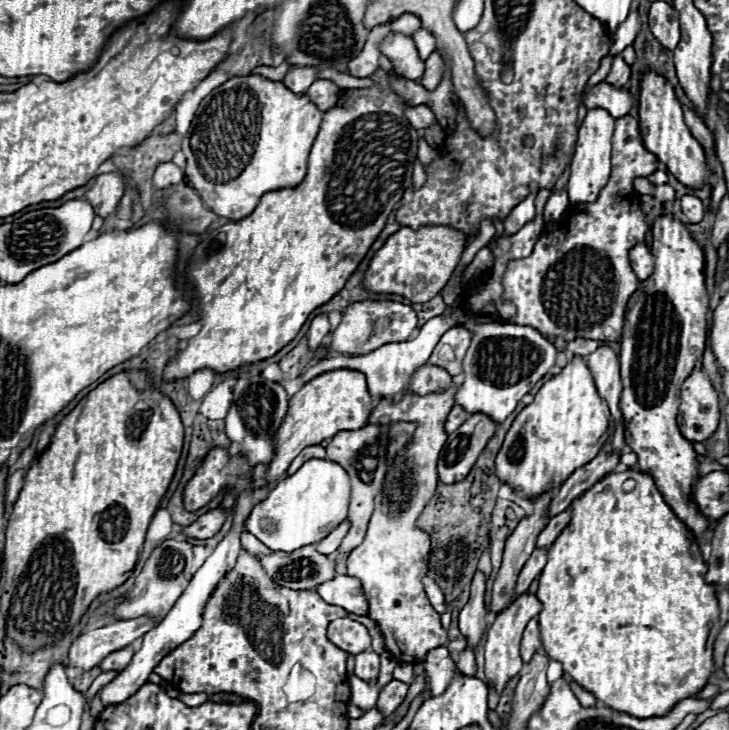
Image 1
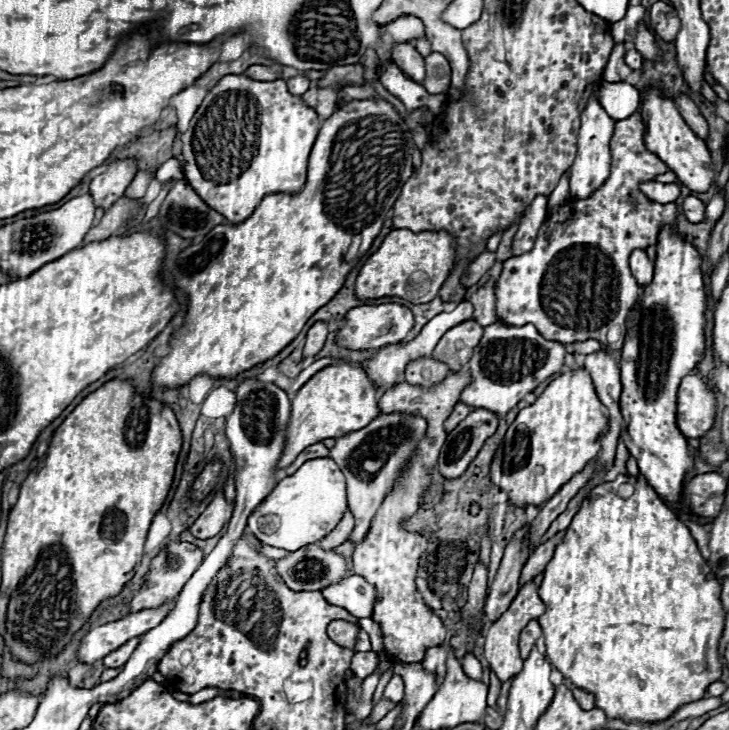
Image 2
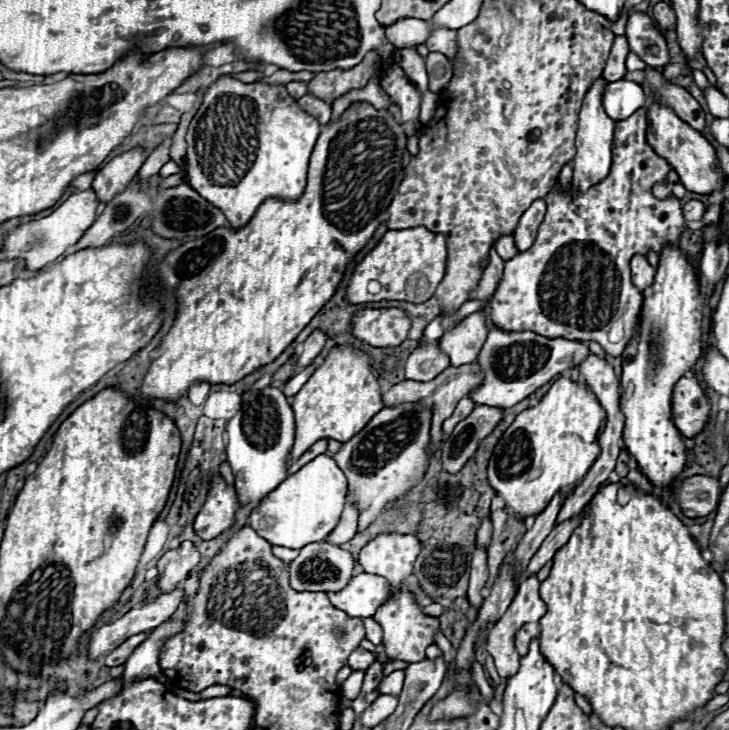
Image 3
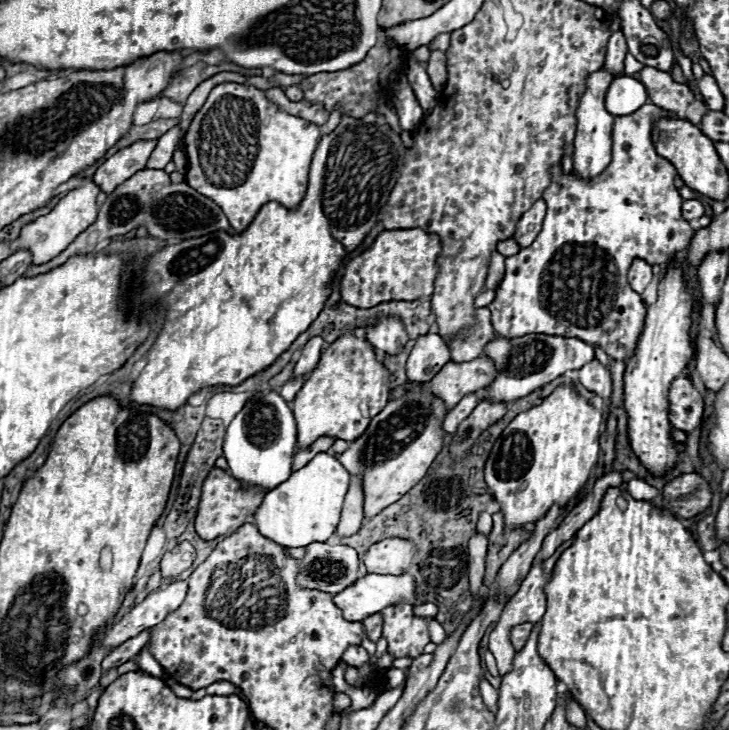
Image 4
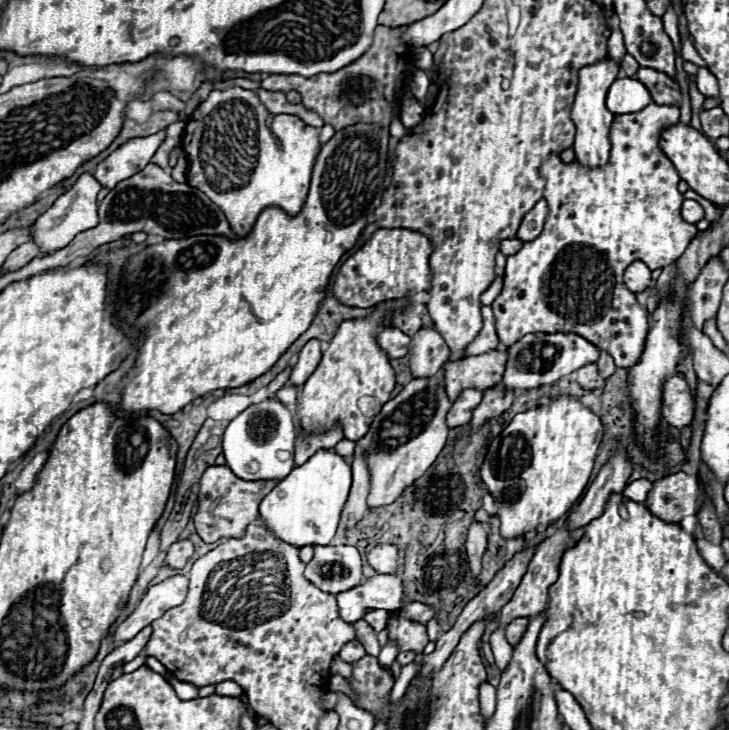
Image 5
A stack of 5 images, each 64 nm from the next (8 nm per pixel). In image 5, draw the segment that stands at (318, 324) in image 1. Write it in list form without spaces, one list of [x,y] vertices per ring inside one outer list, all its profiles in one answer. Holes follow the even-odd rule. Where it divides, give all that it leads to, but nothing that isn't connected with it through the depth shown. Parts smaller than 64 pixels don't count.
[[[310,340],[302,350],[300,350],[300,356],[298,356],[298,364],[292,368],[292,376],[290,376],[290,382],[294,386],[302,386],[308,376],[316,370],[318,362],[320,362],[320,340]]]

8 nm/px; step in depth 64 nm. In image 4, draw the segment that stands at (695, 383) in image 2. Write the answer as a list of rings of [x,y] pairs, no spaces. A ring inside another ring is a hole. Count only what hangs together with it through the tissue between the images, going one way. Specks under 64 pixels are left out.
[[[680,376],[670,386],[670,422],[676,430],[690,434],[704,416],[704,400],[696,386]]]

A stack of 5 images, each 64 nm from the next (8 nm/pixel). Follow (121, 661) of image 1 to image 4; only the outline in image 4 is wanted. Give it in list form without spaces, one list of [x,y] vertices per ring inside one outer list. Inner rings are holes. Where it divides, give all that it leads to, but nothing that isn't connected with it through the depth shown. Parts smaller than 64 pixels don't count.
[[[144,630],[144,632],[140,632],[136,638],[130,638],[128,642],[116,646],[116,648],[104,658],[102,670],[106,672],[106,670],[110,670],[110,668],[116,668],[116,666],[120,666],[120,664],[132,660],[132,658],[148,644],[148,640],[150,640],[150,632]]]

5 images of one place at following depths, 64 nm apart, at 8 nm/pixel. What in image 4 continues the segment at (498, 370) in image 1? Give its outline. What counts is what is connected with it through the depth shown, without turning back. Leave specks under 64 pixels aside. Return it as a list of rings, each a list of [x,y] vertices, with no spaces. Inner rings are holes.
[[[496,334],[494,340],[490,340],[484,348],[484,356],[498,366],[498,376],[480,392],[480,400],[514,402],[556,380],[564,372],[578,370],[584,366],[584,362],[590,362],[594,358],[594,346],[580,342],[578,338],[560,338],[548,334],[526,334],[520,338],[504,338]]]

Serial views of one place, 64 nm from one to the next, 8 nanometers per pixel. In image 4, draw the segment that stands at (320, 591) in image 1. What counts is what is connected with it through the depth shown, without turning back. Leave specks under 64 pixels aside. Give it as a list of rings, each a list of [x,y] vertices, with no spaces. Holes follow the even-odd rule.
[[[366,574],[346,590],[338,592],[332,600],[344,612],[344,618],[352,622],[360,622],[396,602],[416,604],[414,582],[408,574],[400,578]]]

